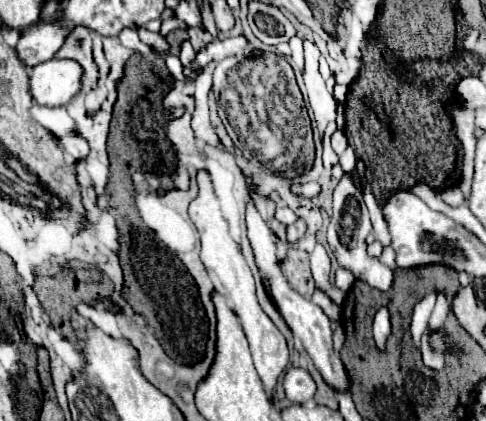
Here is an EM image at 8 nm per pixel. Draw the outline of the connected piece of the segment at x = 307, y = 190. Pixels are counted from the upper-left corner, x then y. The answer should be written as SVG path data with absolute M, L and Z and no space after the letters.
M310 182L304 185L297 184L292 187L292 192L302 197L312 198L318 191L320 191L320 185L317 182Z

